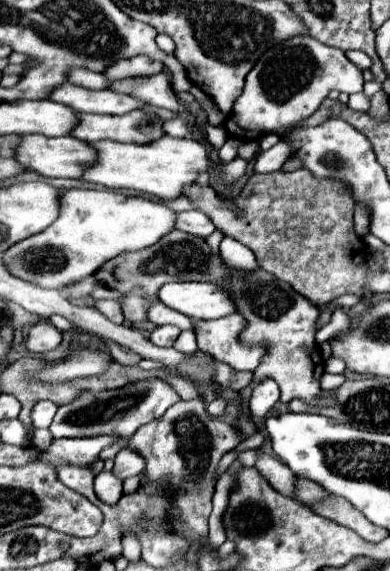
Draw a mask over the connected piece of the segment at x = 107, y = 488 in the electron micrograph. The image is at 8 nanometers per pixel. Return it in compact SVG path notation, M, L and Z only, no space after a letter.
M101 470L95 476L95 494L105 504L115 504L123 496L123 482L121 482L121 478L117 478L113 472Z

